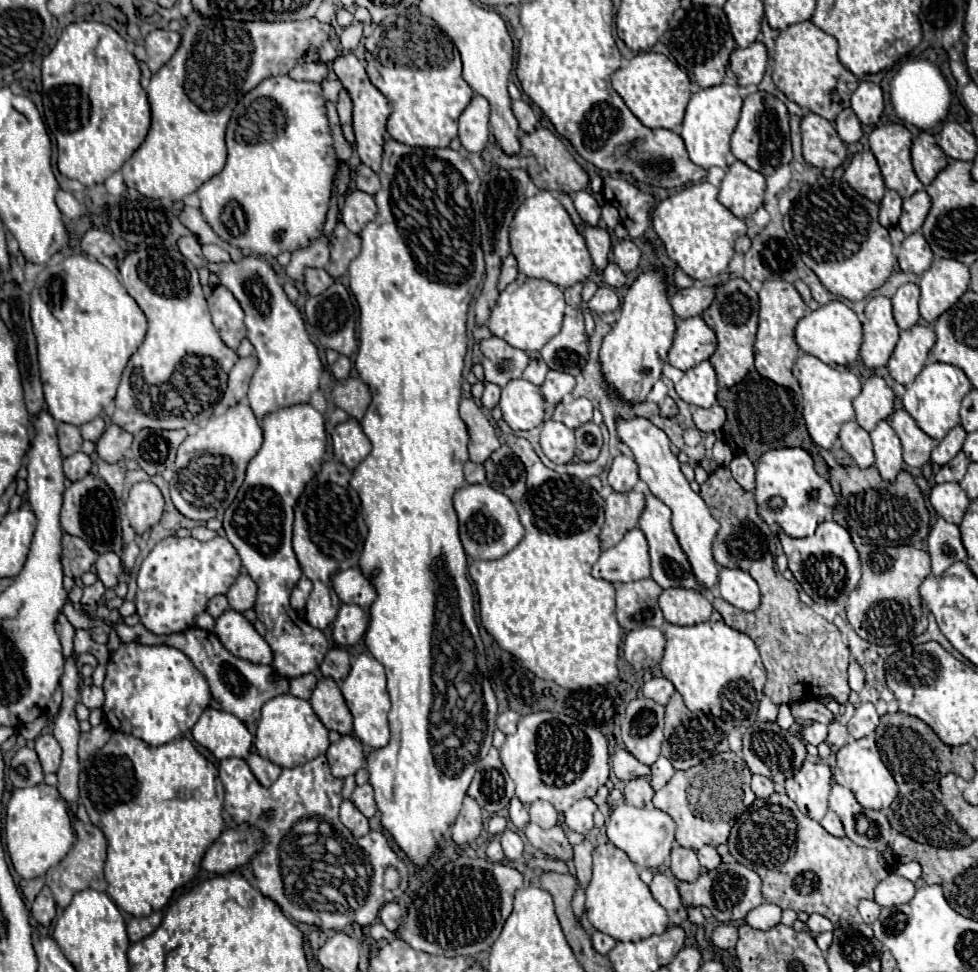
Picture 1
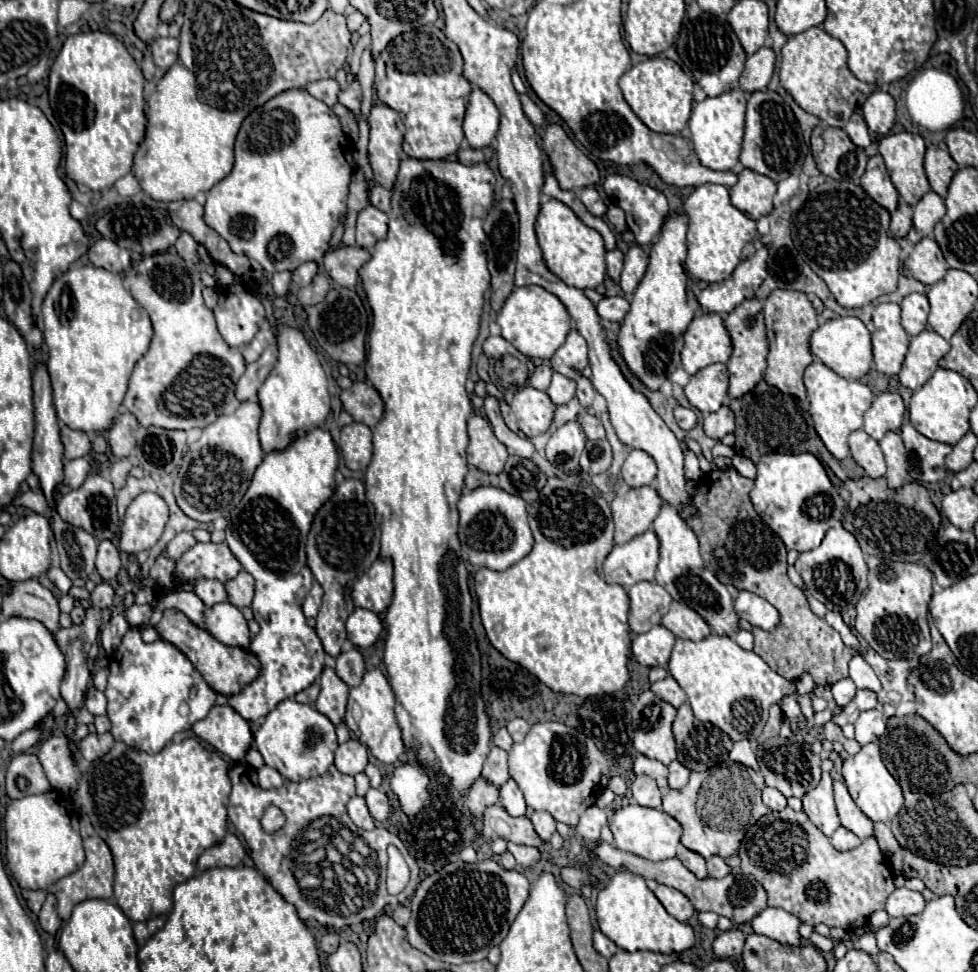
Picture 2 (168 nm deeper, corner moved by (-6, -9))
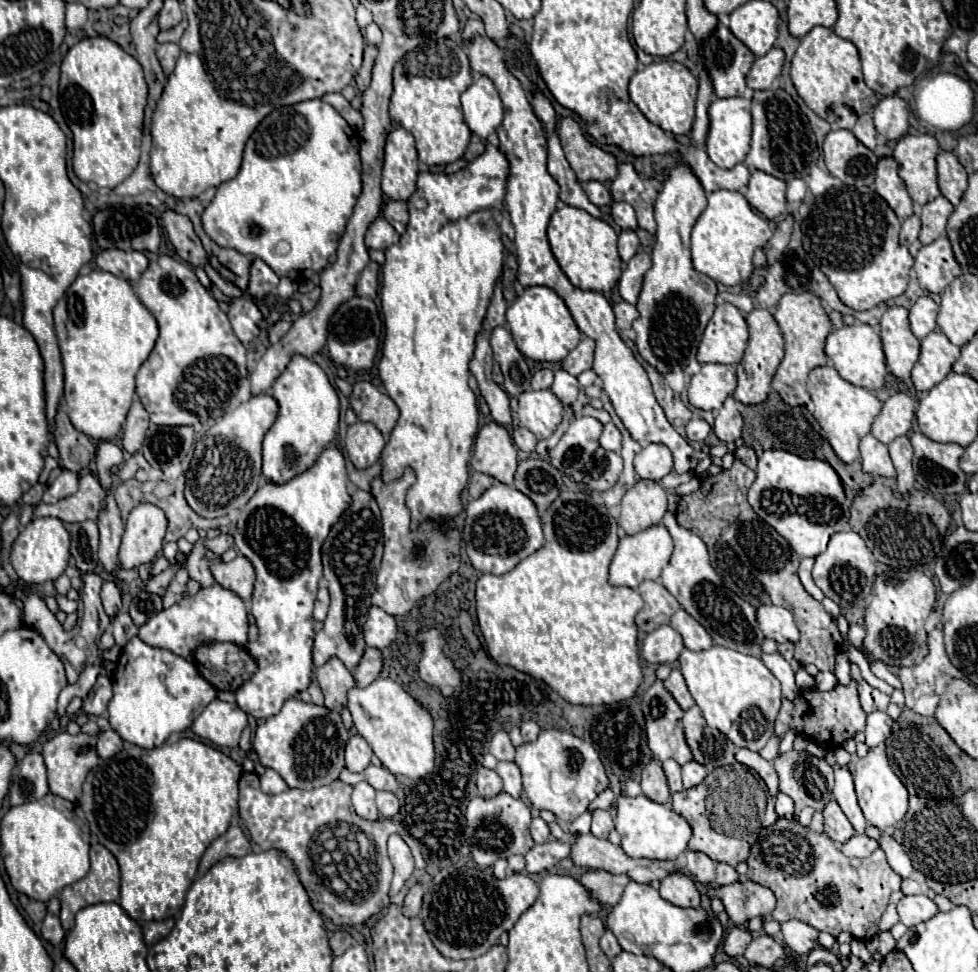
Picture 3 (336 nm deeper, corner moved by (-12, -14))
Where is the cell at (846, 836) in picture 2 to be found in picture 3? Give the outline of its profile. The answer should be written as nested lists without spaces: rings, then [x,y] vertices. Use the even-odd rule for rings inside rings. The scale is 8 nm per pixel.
[[[854,836],[852,840],[848,840],[846,844],[842,844],[842,852],[846,856],[858,856],[858,858],[864,858],[864,856],[870,856],[874,850],[878,848],[878,842],[872,840],[872,838],[866,838],[866,836]]]

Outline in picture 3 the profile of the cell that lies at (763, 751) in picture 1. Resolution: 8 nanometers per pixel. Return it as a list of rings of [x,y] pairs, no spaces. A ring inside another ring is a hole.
[[[790,750],[788,754],[774,760],[774,768],[780,776],[780,792],[788,794],[794,800],[796,812],[800,812],[804,806],[810,806],[814,810],[822,810],[830,802],[832,786],[834,786],[834,772],[826,760],[810,756],[806,752]]]

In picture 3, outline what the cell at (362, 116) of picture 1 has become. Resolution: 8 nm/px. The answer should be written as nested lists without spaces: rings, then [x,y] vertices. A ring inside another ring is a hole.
[[[396,128],[388,134],[384,150],[384,174],[382,174],[382,192],[390,200],[408,200],[416,192],[418,178],[418,152],[414,136]]]

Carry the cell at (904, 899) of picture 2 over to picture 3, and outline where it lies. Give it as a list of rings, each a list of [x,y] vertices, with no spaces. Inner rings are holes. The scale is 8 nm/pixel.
[[[922,894],[920,896],[904,896],[896,906],[898,906],[900,922],[906,924],[908,928],[930,920],[938,912],[938,906],[928,896],[922,896]]]

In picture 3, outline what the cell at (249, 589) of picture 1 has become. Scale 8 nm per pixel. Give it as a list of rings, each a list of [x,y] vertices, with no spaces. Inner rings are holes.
[[[238,554],[232,562],[212,562],[210,564],[212,576],[218,584],[222,584],[224,588],[236,592],[242,600],[250,600],[252,590],[254,590],[254,566],[250,564],[250,560],[246,560],[246,556]]]

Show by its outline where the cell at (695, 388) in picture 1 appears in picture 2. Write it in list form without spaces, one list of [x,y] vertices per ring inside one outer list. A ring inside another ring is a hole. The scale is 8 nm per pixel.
[[[714,363],[692,375],[684,393],[700,413],[714,413],[722,407],[728,391],[728,371],[724,363]]]

